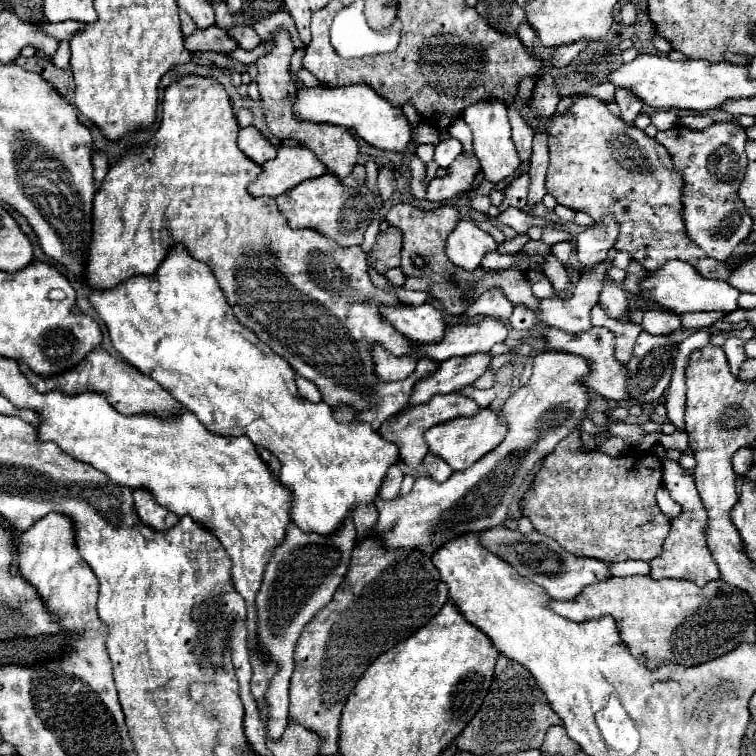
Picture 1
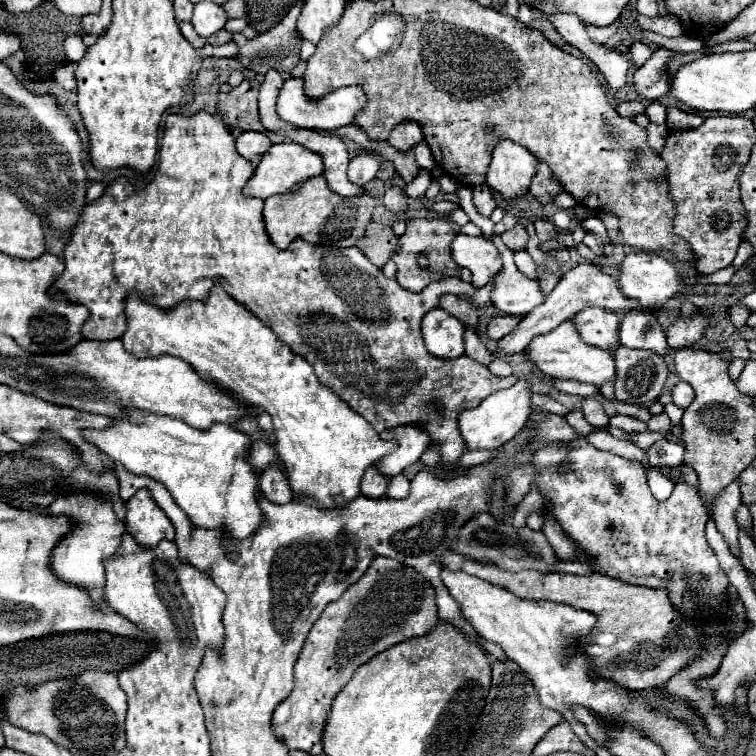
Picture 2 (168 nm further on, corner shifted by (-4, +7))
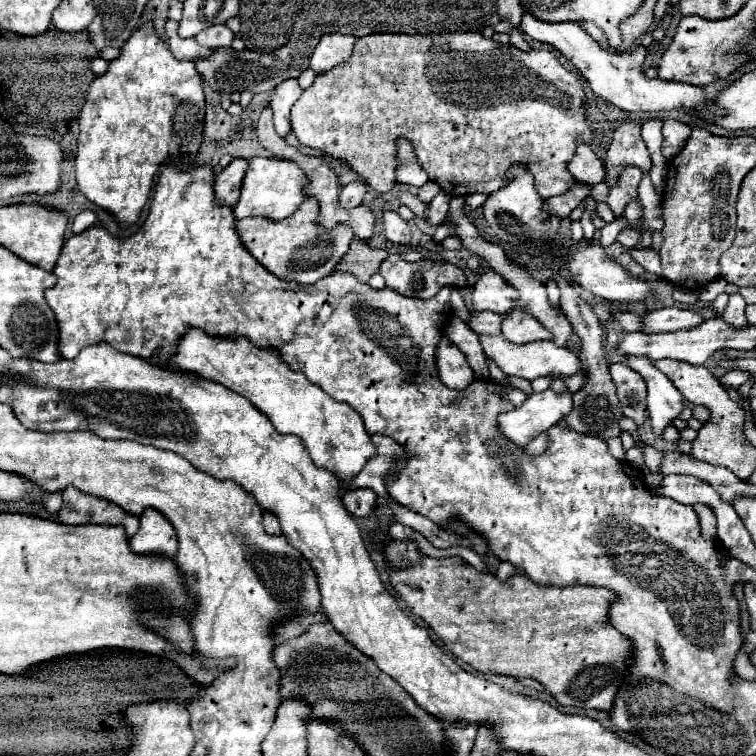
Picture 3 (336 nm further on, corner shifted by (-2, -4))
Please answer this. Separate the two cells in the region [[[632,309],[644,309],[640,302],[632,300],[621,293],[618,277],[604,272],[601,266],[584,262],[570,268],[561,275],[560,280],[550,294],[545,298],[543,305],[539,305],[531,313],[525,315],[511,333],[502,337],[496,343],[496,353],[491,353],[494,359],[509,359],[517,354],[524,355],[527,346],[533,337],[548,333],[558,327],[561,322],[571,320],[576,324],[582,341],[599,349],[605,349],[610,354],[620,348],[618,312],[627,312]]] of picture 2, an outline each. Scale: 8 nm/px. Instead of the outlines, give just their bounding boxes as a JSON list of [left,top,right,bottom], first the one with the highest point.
[[491,262,644,359],[571,307,620,354]]

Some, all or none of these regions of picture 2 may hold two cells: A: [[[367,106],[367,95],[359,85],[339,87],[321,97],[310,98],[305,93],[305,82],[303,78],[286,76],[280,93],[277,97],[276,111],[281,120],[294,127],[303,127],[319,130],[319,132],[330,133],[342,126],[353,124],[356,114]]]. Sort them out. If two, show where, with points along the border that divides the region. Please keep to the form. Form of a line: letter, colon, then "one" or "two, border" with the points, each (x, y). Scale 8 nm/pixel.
A: one

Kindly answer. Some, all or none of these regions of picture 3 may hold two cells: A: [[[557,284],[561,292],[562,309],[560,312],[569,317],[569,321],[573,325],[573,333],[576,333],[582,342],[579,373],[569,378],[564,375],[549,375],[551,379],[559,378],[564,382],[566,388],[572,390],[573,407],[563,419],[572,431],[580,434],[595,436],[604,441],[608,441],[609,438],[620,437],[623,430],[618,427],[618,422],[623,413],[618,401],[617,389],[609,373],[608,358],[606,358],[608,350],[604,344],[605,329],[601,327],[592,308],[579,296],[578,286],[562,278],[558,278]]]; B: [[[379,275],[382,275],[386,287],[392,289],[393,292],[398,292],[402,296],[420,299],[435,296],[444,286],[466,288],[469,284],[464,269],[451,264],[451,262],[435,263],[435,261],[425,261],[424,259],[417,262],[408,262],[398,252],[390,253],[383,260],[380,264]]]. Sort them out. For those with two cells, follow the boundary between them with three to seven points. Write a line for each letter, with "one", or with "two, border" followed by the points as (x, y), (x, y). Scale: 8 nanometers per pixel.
A: two, border (581, 365), (586, 373), (585, 381), (578, 388), (572, 390)
B: one

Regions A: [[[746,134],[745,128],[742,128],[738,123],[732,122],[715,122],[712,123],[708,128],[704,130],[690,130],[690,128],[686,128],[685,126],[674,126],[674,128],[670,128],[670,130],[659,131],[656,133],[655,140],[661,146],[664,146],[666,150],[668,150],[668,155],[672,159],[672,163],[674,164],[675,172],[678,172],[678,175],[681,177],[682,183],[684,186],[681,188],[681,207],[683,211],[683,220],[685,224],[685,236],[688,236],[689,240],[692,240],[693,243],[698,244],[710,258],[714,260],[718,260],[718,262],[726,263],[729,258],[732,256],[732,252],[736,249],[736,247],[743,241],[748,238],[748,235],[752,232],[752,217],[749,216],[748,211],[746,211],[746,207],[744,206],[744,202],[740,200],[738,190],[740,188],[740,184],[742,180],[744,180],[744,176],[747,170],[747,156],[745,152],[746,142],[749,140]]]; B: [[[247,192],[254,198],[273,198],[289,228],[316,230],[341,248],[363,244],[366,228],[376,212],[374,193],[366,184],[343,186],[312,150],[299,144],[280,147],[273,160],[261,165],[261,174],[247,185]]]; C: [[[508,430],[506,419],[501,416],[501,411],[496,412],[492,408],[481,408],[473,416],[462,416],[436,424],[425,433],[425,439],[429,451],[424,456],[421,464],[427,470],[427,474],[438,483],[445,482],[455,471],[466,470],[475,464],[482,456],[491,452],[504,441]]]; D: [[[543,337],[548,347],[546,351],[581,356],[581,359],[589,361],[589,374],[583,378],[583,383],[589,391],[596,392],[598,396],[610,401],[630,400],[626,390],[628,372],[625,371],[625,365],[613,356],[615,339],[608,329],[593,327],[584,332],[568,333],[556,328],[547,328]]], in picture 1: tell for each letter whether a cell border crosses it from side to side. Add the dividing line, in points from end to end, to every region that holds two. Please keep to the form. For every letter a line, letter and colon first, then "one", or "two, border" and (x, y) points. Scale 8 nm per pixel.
A: one
B: two, border (327, 173), (304, 180), (273, 198)
C: two, border (429, 451), (439, 455), (455, 470)
D: one

